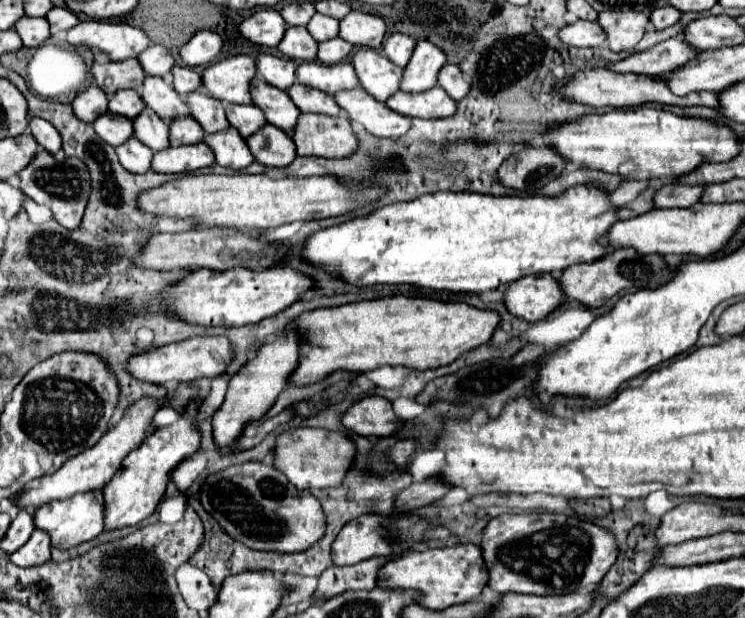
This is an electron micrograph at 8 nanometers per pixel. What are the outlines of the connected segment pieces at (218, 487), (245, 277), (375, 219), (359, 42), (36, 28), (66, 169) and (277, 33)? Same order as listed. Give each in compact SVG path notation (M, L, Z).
M246 462L210 474L200 488L200 502L232 538L252 550L304 552L316 544L326 530L320 500L312 494L302 496L280 470L264 462Z
M276 266L266 270L230 268L230 270L194 270L166 292L166 310L192 324L202 326L244 326L256 324L268 316L284 312L300 300L300 296L314 288L314 280L290 266Z
M594 182L588 184L578 184L572 188L566 188L558 196L542 196L542 194L532 194L532 196L490 196L490 194L478 194L478 192L434 192L420 196L412 202L398 202L390 204L384 208L374 210L372 214L364 218L354 218L350 222L344 222L340 226L332 226L326 230L320 230L312 234L306 240L306 248L302 256L310 260L316 266L322 266L324 270L338 274L340 278L348 280L350 284L356 286L372 286L372 284L410 284L410 286L420 286L420 288L434 288L434 290L450 290L450 292L486 292L486 290L496 290L498 286L506 282L520 280L528 274L542 274L542 272L562 272L572 264L580 262L596 262L604 254L608 254L608 244L606 244L606 234L608 230L620 220L618 216L618 206L610 202L610 192Z
M352 10L344 20L340 20L340 38L352 42L354 46L368 46L378 50L386 34L386 24L380 16Z
M22 16L14 30L20 34L22 42L26 48L38 48L50 38L50 26L46 18L32 18L32 16Z
M40 150L32 160L32 164L26 166L18 178L20 178L20 190L34 202L48 206L64 228L76 230L80 226L90 194L88 166L80 158L64 158L62 162L58 162L50 152Z
M258 10L250 18L240 24L240 32L254 44L262 46L278 46L280 38L284 38L286 22L276 10Z

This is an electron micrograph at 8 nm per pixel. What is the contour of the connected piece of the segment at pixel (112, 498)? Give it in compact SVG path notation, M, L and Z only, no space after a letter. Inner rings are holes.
M192 398L184 406L184 410L178 412L178 420L170 426L154 430L140 448L132 450L128 458L124 458L122 468L116 472L116 476L108 482L104 488L104 528L122 528L122 526L134 526L148 518L156 506L160 504L166 484L170 480L172 470L192 454L200 450L200 430L198 430L198 416L204 400Z

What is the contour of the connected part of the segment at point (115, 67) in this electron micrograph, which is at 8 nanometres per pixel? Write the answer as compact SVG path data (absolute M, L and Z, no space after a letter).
M130 58L130 60L124 60L124 62L94 64L92 74L94 74L96 84L106 94L114 94L116 90L122 90L122 88L140 90L140 86L144 84L144 78L146 78L144 70L140 70L138 58Z

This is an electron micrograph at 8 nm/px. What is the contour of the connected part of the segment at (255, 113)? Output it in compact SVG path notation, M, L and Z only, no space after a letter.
M224 102L224 110L226 110L228 122L234 128L238 128L244 138L248 138L248 134L256 134L256 130L260 130L260 126L266 124L264 112L258 106L242 106L242 104Z

